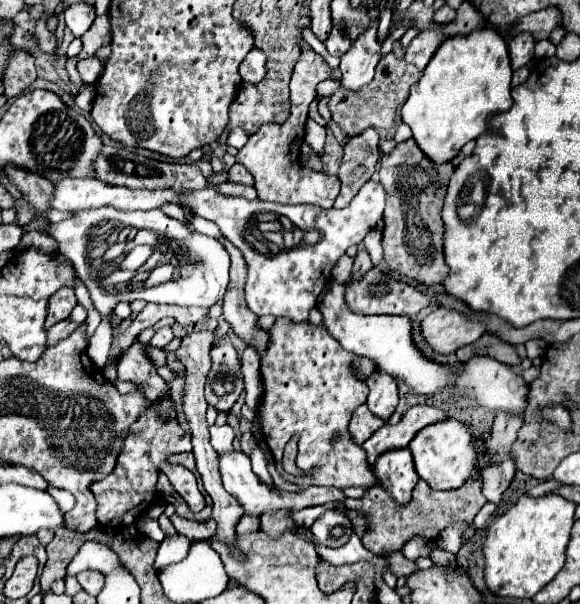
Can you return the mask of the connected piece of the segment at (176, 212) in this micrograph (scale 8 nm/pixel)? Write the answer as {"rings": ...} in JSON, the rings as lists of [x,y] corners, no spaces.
{"rings":[[[163,205],[163,207],[161,207],[161,211],[163,211],[165,215],[169,215],[169,217],[173,217],[173,219],[177,219],[177,221],[185,223],[185,225],[189,227],[187,217],[185,217],[185,213],[183,213],[183,209],[181,209],[179,205]]]}

